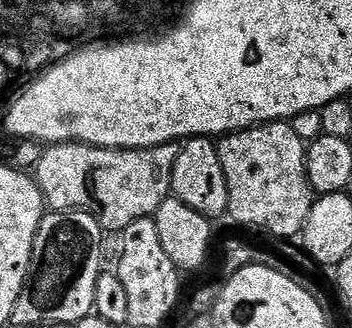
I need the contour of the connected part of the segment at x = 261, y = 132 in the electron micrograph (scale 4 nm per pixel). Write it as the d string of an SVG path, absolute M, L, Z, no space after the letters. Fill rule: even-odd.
M271 121L252 129L239 129L237 133L225 133L219 138L216 150L226 175L227 216L240 225L253 225L276 237L299 238L310 219L317 194L308 178L306 142L294 135L292 124Z

